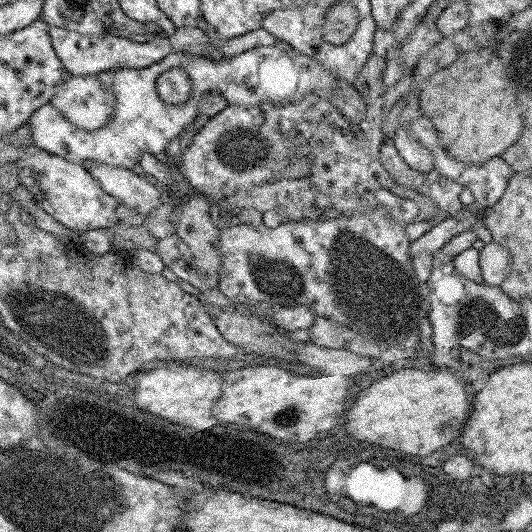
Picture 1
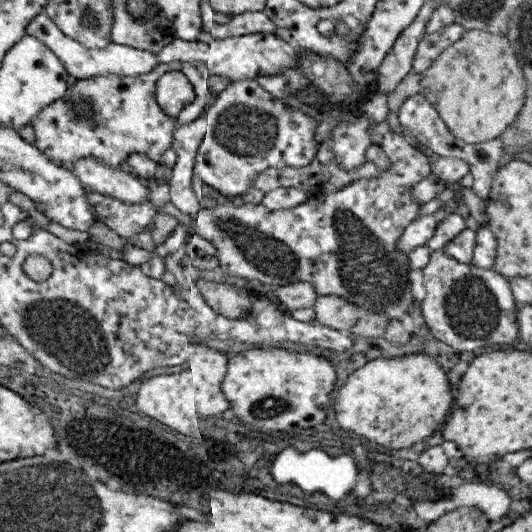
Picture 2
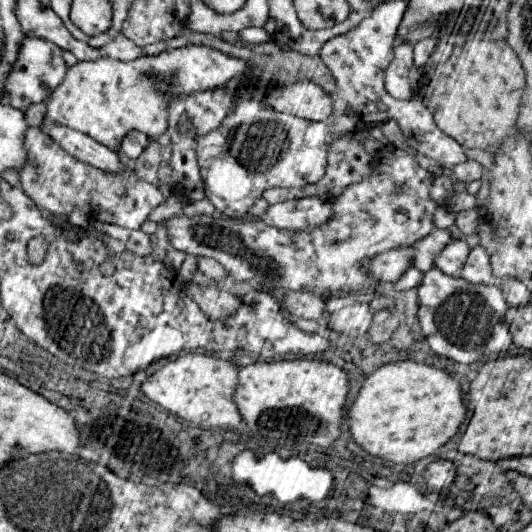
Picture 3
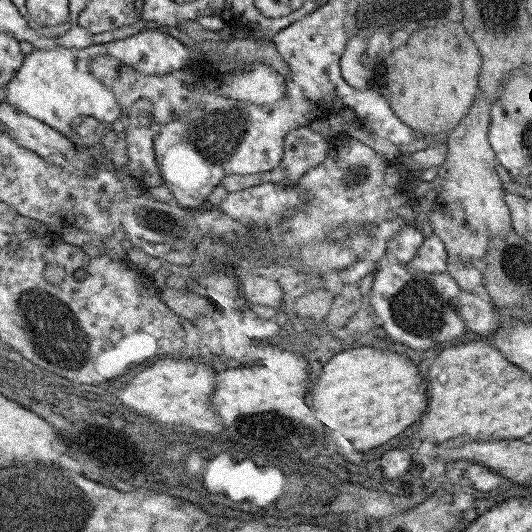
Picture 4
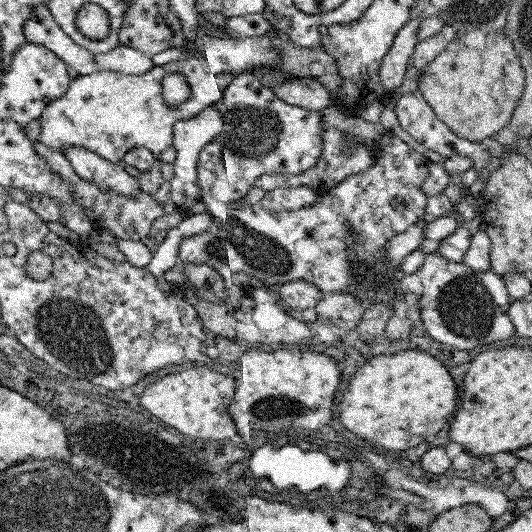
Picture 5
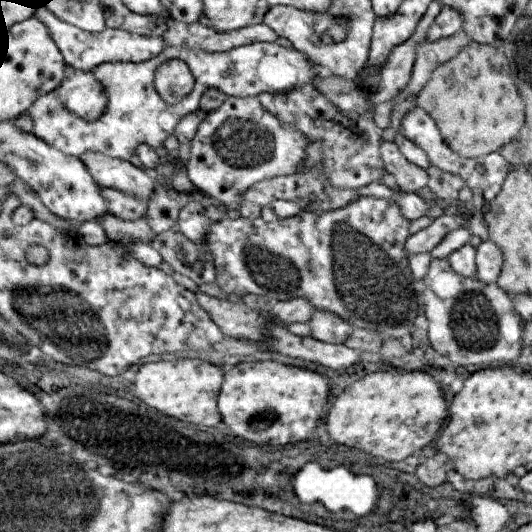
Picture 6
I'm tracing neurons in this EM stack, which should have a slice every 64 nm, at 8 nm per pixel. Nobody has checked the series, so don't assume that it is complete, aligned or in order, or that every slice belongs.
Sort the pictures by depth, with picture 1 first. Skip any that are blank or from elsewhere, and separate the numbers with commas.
1, 6, 2, 5, 3, 4

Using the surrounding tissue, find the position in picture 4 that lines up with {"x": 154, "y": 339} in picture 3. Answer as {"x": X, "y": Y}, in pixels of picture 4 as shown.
{"x": 128, "y": 345}

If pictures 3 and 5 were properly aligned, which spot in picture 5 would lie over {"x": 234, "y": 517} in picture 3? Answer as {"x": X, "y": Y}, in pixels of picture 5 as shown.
{"x": 236, "y": 530}

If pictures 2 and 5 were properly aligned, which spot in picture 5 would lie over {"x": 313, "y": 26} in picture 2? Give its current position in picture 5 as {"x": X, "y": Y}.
{"x": 311, "y": 26}

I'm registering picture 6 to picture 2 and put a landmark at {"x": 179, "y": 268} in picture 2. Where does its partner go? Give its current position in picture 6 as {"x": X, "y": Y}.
{"x": 179, "y": 255}

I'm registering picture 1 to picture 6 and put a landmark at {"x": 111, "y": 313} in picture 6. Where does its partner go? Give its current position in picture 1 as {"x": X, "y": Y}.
{"x": 115, "y": 320}

